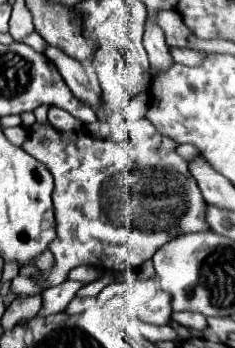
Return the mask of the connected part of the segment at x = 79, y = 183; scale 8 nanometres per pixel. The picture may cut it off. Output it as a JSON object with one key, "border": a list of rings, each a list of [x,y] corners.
{"border":[[[34,124],[28,128],[28,138],[22,144],[30,156],[46,164],[54,176],[54,216],[56,216],[56,240],[50,244],[56,264],[50,272],[42,272],[40,286],[50,288],[68,278],[74,266],[92,266],[100,270],[134,270],[142,266],[144,260],[152,258],[154,252],[170,242],[174,236],[186,232],[208,230],[204,220],[204,198],[192,174],[188,172],[188,162],[180,158],[174,148],[176,142],[166,136],[152,136],[148,146],[132,146],[128,142],[114,142],[88,136],[84,132],[62,132],[54,126]]]}

